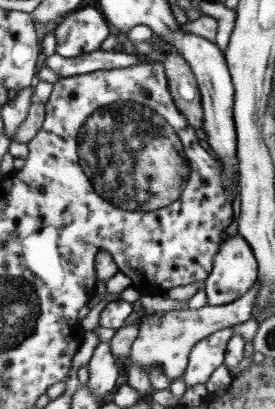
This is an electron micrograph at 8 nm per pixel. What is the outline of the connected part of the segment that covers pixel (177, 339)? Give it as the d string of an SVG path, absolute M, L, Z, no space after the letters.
M255 282L241 299L229 304L219 304L219 306L206 304L199 309L184 308L144 315L137 322L138 334L127 354L129 360L127 370L132 366L141 366L141 370L149 374L150 368L156 368L170 383L177 380L185 371L189 352L197 342L206 339L209 334L217 330L230 329L249 318L250 313L253 312L253 299L257 289L258 284Z

